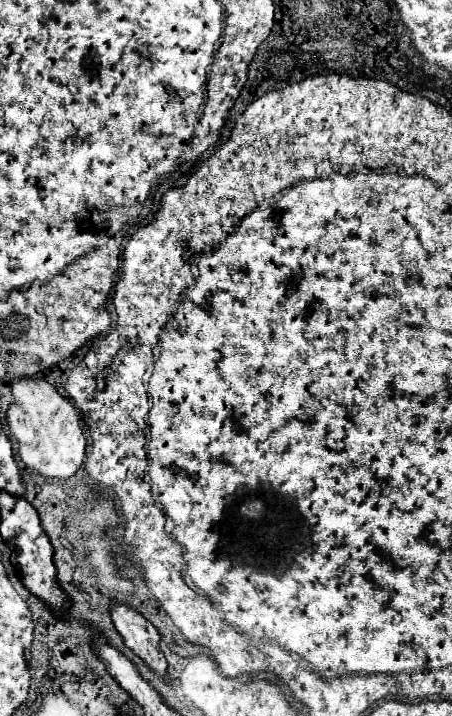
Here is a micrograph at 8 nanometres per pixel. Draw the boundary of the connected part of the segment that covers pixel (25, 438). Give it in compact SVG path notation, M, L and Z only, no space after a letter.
M44 379L12 381L12 403L8 407L8 427L18 439L18 453L26 467L56 479L72 479L84 463L86 437L78 411Z

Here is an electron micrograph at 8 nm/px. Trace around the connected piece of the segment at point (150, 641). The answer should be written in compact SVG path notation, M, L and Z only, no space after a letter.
M126 605L112 607L112 621L124 639L124 645L132 649L154 673L166 677L166 659L160 651L160 635L156 627L140 613Z

